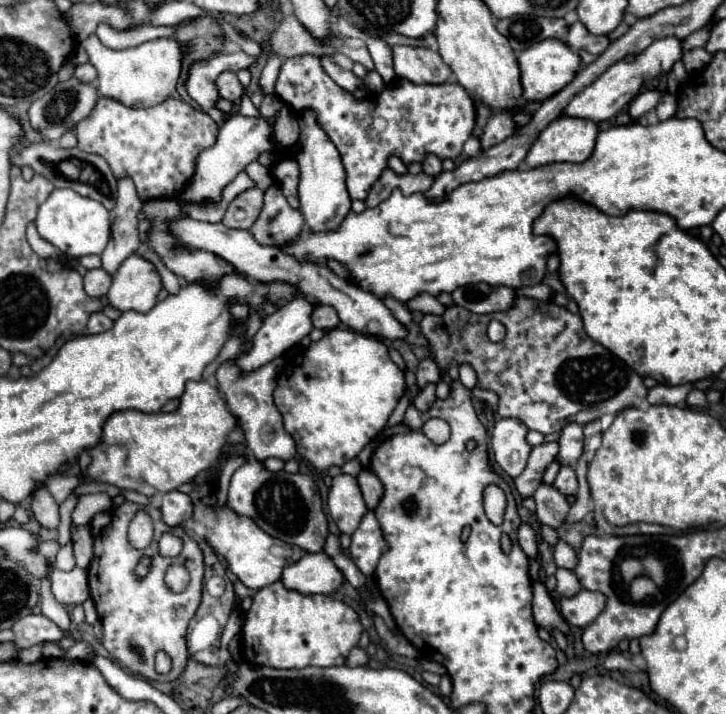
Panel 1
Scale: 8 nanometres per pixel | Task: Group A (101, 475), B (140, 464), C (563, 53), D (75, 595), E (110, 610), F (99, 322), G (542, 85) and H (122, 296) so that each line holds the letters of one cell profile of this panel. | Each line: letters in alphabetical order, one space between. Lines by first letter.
A B
C G
D
E
F
H

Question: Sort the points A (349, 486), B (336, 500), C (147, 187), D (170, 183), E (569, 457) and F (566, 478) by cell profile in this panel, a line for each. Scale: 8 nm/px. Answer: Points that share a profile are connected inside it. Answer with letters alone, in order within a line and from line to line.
A B
C D
E
F

